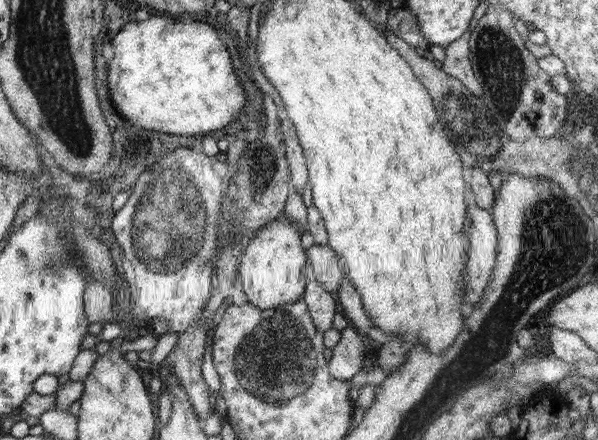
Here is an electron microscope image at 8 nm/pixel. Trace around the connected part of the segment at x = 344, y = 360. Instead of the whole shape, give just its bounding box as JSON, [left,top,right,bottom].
[328,325,364,379]

